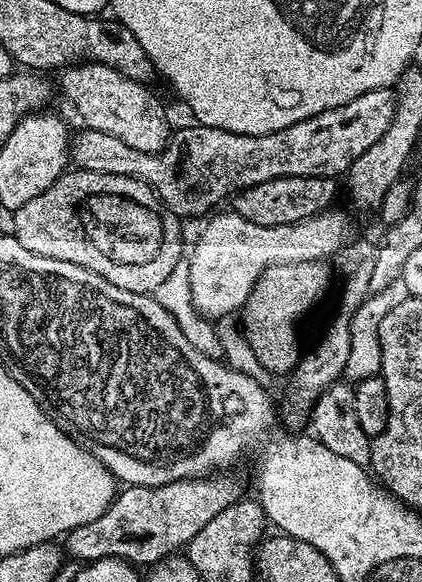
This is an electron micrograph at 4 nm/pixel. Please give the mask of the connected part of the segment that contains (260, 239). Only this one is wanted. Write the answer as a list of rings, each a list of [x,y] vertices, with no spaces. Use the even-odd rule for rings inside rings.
[[[233,210],[218,212],[200,230],[191,248],[191,260],[199,264],[199,280],[190,281],[191,301],[195,309],[212,322],[234,317],[234,312],[236,315],[247,303],[251,287],[260,274],[272,264],[281,264],[283,237],[279,229],[257,226],[236,215]]]

